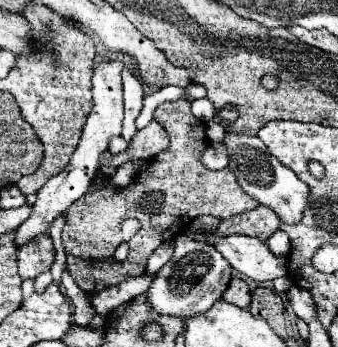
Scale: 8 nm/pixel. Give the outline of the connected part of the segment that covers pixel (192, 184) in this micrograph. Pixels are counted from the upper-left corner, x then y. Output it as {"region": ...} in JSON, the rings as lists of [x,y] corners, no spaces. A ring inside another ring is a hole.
{"region":[[[188,100],[160,104],[154,112],[154,120],[166,128],[170,146],[150,160],[146,172],[137,174],[128,188],[110,184],[92,188],[66,212],[62,240],[68,256],[68,272],[74,282],[88,294],[98,294],[104,288],[124,282],[126,278],[142,276],[152,252],[162,242],[172,240],[184,232],[192,218],[210,214],[226,220],[258,206],[258,202],[242,192],[230,168],[214,172],[200,162],[202,152],[208,148],[206,124],[192,114]],[[130,218],[140,222],[140,230],[128,238],[122,232],[122,224]],[[124,243],[128,246],[128,258],[118,261],[114,254]]]}

